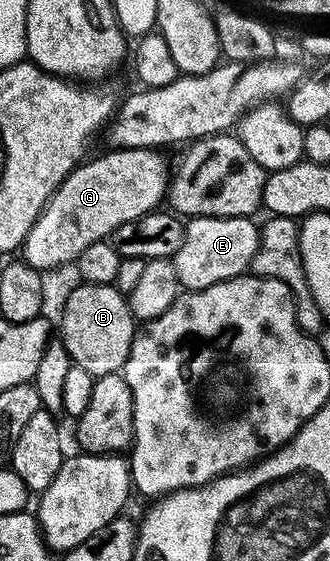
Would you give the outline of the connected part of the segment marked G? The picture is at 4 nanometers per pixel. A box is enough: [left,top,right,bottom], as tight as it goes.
[22,148,170,270]

